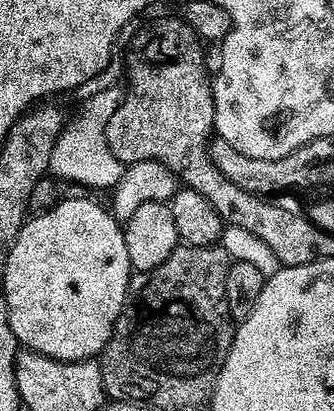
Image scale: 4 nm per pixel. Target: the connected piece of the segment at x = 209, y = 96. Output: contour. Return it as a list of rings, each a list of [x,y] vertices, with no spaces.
[[[157,18],[154,22],[149,22],[133,39],[129,42],[129,90],[122,97],[119,108],[115,108],[115,116],[111,116],[111,120],[107,120],[107,144],[111,148],[111,152],[122,164],[130,162],[142,162],[143,160],[155,160],[159,164],[163,164],[166,170],[172,174],[176,174],[178,179],[188,189],[199,192],[207,201],[211,201],[215,192],[225,184],[227,176],[223,176],[223,172],[219,172],[219,168],[215,168],[215,164],[209,155],[209,143],[214,137],[215,129],[213,121],[215,120],[215,108],[213,107],[213,83],[211,81],[211,70],[205,67],[205,54],[203,43],[197,34],[189,27],[188,22],[177,18]]]

